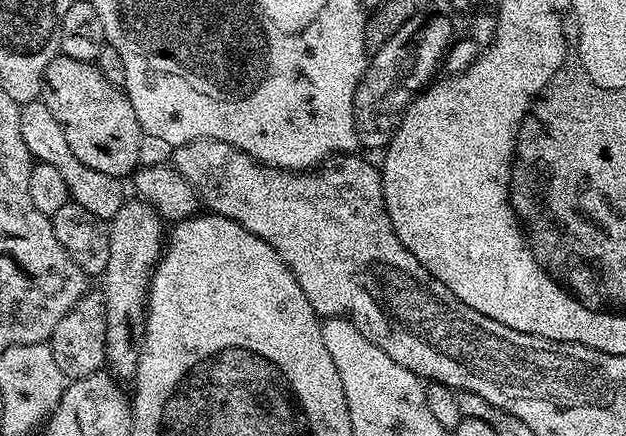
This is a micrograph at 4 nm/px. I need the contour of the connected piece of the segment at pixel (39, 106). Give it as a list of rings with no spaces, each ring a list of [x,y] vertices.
[[[42,100],[22,103],[19,107],[19,115],[21,116],[21,140],[25,140],[25,148],[29,148],[35,162],[53,164],[53,168],[61,172],[65,184],[69,184],[71,201],[81,204],[81,208],[86,208],[89,212],[93,212],[93,216],[104,220],[117,216],[125,201],[124,183],[105,172],[93,172],[93,168],[81,164],[81,160],[73,156],[73,148],[69,148],[69,144],[65,141],[65,132],[61,124],[57,124],[57,116],[49,112],[49,108]]]

